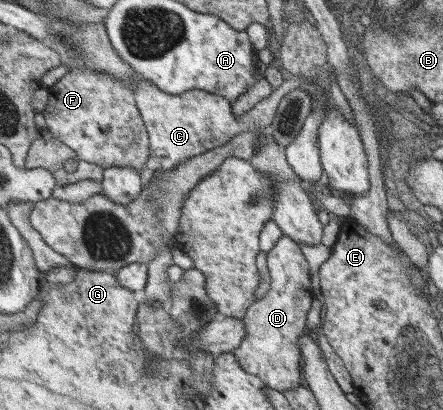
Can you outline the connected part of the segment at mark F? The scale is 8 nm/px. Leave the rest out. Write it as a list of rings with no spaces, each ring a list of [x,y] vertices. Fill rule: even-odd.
[[[84,68],[68,69],[68,72],[48,89],[50,96],[42,112],[47,132],[75,150],[81,159],[92,162],[92,165],[98,165],[102,169],[128,167],[138,172],[147,163],[147,156],[150,155],[150,139],[147,137],[138,105],[134,105],[130,85],[126,87],[126,84],[108,74]]]

